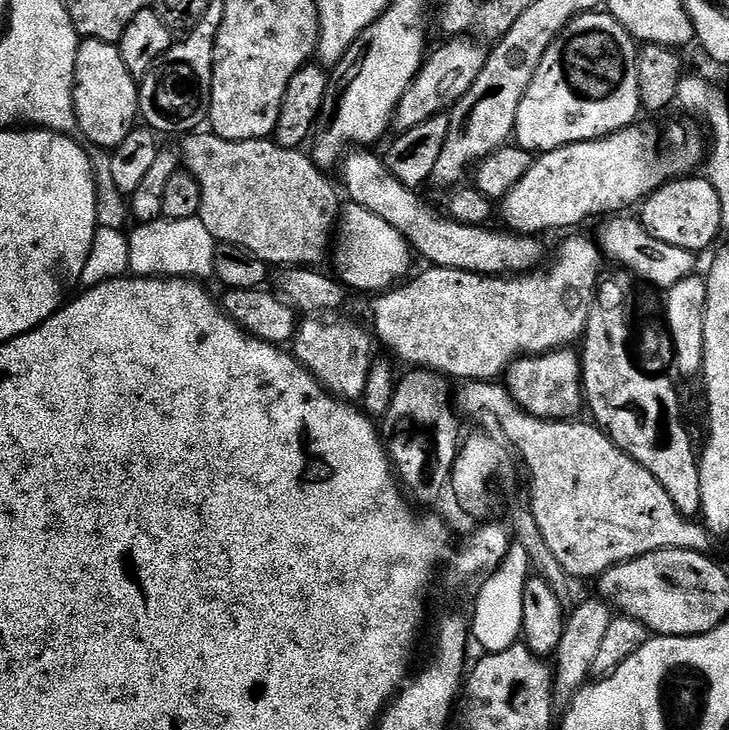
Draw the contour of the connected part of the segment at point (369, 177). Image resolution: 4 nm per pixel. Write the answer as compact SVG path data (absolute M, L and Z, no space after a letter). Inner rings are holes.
M356 150L343 157L342 169L344 168L344 188L348 191L348 195L346 195L347 199L357 203L358 206L365 207L366 210L373 211L379 218L382 218L383 221L388 222L390 226L398 230L398 234L404 236L419 255L421 252L428 259L427 263L431 267L453 268L463 272L477 272L480 276L509 277L513 274L531 272L539 265L536 263L543 258L544 248L536 241L539 239L535 235L521 236L507 230L495 232L492 226L475 228L474 226L466 226L462 222L449 218L447 215L441 214L439 216L420 197L421 193L417 189L402 186L402 182L398 182L398 178L394 178L394 174L388 169L387 163L381 157L379 160L372 152L375 151Z

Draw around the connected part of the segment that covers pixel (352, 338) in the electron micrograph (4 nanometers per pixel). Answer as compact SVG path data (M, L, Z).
M336 318L301 319L296 335L291 341L290 351L299 364L333 396L356 402L363 397L366 382L370 378L370 370L374 363L374 336L365 325L364 329L352 320L332 319Z

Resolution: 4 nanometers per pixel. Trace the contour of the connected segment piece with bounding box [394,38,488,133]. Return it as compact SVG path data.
M452 38L444 43L448 44L442 45L433 56L431 53L425 59L424 65L420 67L420 73L406 90L394 121L397 133L410 130L455 108L460 99L468 93L470 86L474 86L478 74L482 74L482 66L488 61L488 52L483 43L472 38Z

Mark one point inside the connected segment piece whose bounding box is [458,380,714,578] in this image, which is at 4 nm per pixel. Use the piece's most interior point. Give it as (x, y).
(597, 508)

